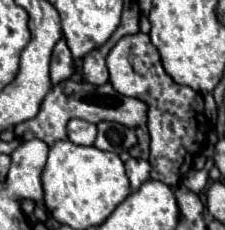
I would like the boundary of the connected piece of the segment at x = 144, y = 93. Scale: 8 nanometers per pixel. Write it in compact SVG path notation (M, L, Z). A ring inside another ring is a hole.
M135 33L125 35L107 55L109 83L125 97L141 99L147 105L147 129L151 137L151 179L169 187L179 181L193 167L193 159L199 155L207 137L207 119L203 113L203 97L191 87L177 85L165 73L159 51L153 47L149 35Z

